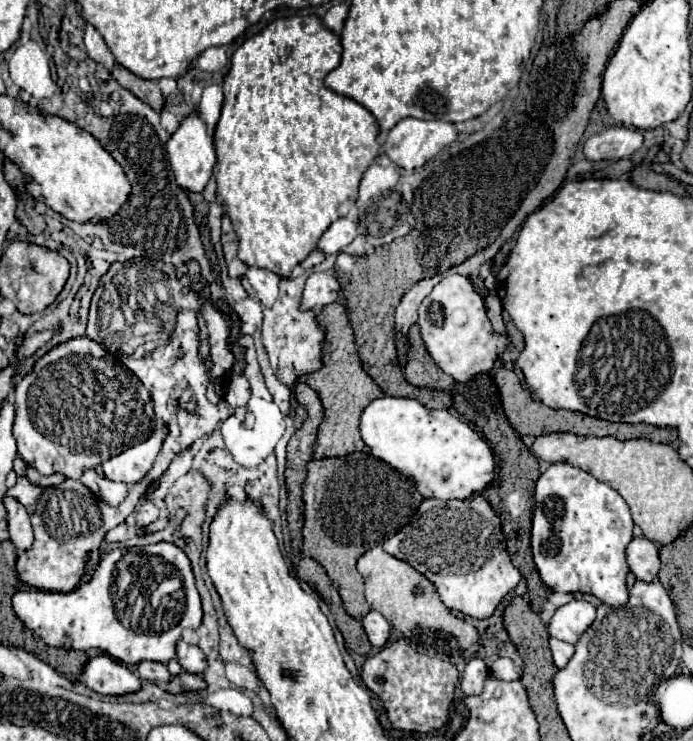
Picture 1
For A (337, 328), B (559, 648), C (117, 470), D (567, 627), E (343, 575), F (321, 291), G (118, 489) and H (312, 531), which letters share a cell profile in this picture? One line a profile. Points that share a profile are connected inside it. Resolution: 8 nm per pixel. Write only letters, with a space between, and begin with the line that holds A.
A
B
C
D
E H
F
G

